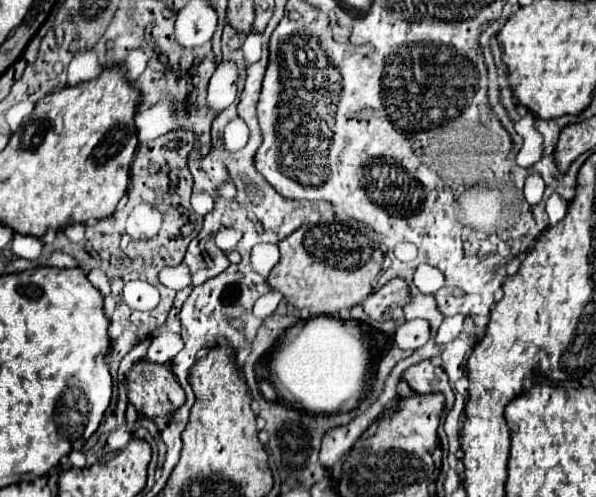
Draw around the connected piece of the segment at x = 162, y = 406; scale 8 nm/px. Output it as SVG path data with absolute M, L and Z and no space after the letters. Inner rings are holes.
M139 361L129 371L129 375L125 379L125 385L127 385L129 403L133 403L133 407L137 409L137 413L143 415L143 417L147 417L147 419L169 415L169 413L177 411L185 403L185 391L177 383L177 379L175 379L169 363L157 365L157 363L149 363L149 361Z

